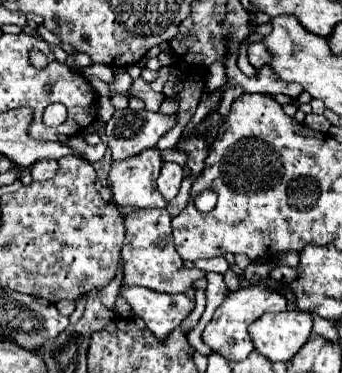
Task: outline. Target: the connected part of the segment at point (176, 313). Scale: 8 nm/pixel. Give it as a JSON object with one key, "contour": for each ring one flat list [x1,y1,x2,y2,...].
{"contour":[[123,284,119,296,127,300,135,316,139,316,161,340,167,338,167,334,179,326,195,306,185,294,163,294,143,286]]}

